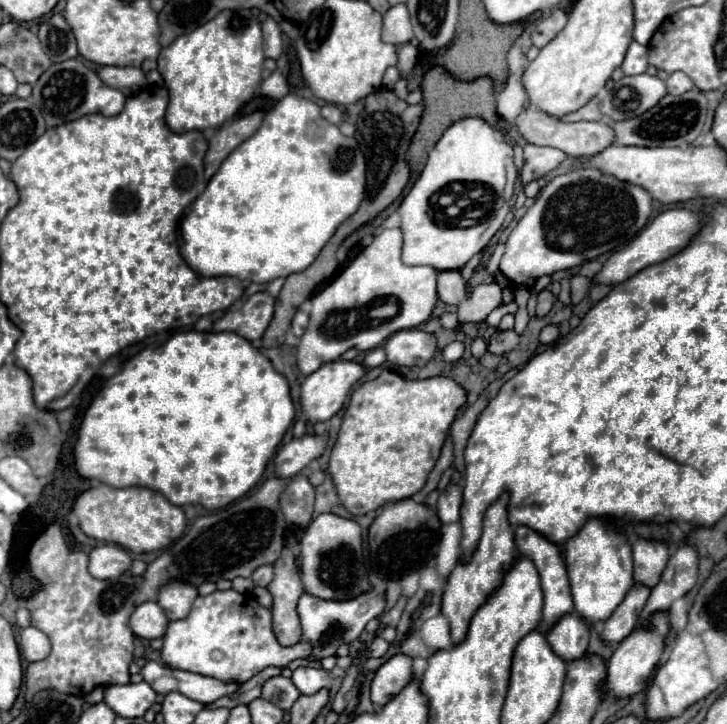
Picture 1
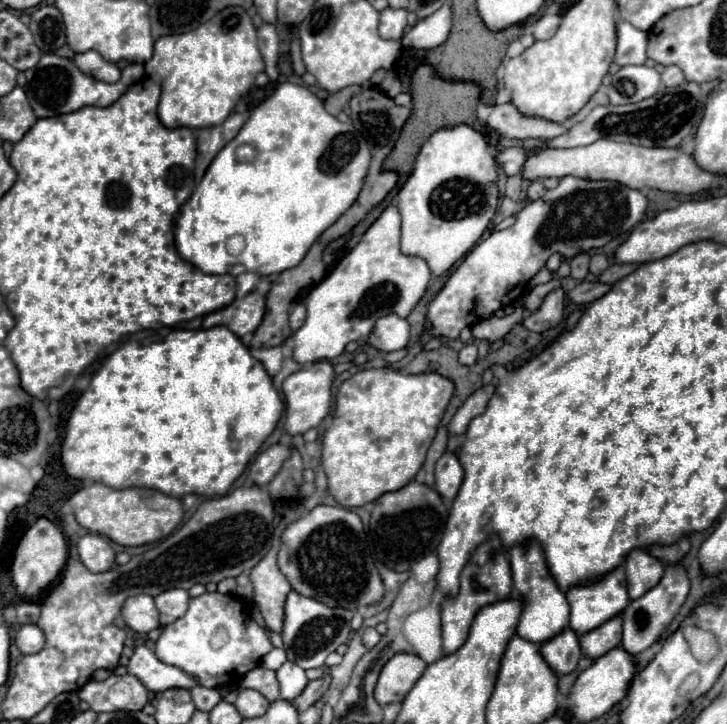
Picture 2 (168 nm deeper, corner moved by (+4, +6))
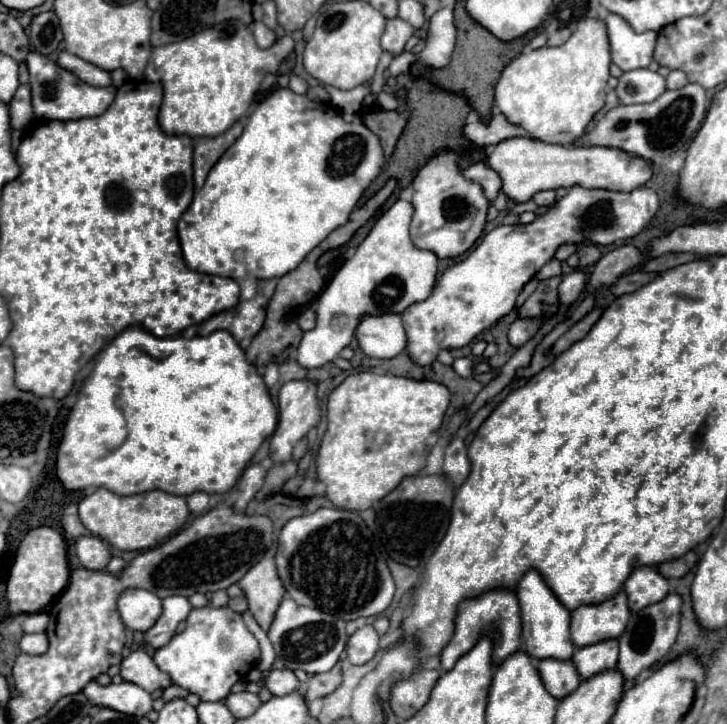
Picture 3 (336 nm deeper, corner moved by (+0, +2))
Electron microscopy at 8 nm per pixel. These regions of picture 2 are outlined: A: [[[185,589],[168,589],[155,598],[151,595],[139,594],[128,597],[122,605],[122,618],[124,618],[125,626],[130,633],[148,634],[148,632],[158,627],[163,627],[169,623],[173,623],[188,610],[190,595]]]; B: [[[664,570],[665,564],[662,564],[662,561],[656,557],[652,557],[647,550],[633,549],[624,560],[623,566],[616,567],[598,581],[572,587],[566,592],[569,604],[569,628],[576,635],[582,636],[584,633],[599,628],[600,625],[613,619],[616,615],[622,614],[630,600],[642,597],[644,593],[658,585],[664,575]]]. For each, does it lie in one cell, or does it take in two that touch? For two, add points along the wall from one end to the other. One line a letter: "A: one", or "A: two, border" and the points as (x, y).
A: two, border (155, 598), (154, 604), (158, 612), (158, 622), (161, 625)
B: two, border (623, 566), (627, 595), (630, 599)

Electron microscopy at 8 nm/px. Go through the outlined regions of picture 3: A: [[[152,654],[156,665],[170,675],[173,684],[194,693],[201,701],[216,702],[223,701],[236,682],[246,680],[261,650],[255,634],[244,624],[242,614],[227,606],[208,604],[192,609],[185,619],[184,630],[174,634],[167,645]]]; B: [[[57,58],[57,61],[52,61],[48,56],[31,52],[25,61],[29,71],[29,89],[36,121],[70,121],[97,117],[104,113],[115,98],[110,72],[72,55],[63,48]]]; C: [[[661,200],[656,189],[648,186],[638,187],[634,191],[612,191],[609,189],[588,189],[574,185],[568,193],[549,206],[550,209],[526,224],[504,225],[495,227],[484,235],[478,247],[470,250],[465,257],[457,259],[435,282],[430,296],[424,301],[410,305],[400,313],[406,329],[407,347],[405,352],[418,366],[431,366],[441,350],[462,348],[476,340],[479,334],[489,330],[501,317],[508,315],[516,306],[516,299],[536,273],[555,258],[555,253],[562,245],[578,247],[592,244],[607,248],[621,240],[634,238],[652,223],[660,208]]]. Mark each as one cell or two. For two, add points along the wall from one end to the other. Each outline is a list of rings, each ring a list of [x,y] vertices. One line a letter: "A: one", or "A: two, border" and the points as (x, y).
A: one
B: two, border (56, 62), (64, 68), (68, 68), (81, 80), (89, 84), (111, 87)
C: one

